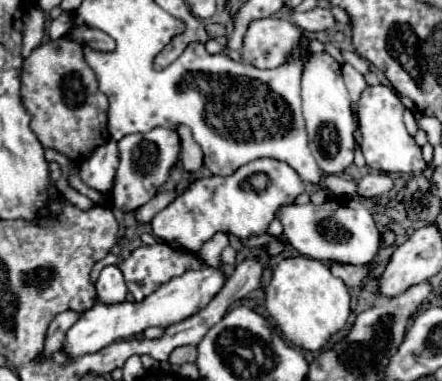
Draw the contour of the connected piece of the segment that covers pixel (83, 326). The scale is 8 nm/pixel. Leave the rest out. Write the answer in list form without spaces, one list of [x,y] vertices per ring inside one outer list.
[[[204,267],[198,271],[186,271],[182,277],[168,281],[166,285],[162,285],[158,291],[154,291],[140,303],[124,301],[118,305],[104,305],[98,301],[92,309],[84,311],[80,319],[66,331],[64,345],[62,345],[64,355],[68,359],[78,359],[82,355],[100,351],[112,341],[140,335],[150,325],[168,327],[172,323],[184,321],[192,317],[194,313],[198,313],[200,309],[204,309],[216,297],[216,293],[224,287],[224,283],[226,283],[226,273],[222,267]]]

